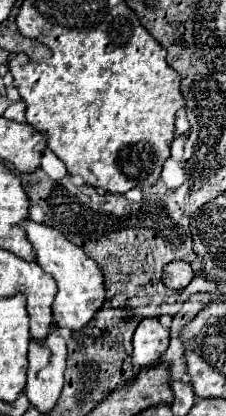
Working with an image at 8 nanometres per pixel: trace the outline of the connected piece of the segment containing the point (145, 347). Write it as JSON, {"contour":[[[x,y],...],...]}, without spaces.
{"contour":[[[146,318],[138,324],[134,338],[132,338],[132,364],[146,368],[166,352],[170,340],[170,330],[164,328],[158,318]]]}

